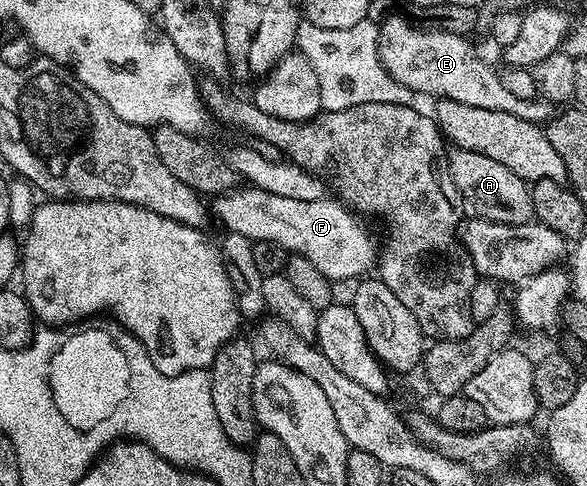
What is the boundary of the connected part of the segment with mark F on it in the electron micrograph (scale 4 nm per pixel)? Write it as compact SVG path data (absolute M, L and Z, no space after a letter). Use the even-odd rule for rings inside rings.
M236 187L214 198L213 217L224 225L226 232L245 235L252 242L277 243L288 254L309 259L333 283L354 282L370 274L367 272L377 265L377 248L367 230L368 222L338 199L302 201L285 199L285 195L273 195L270 191Z

